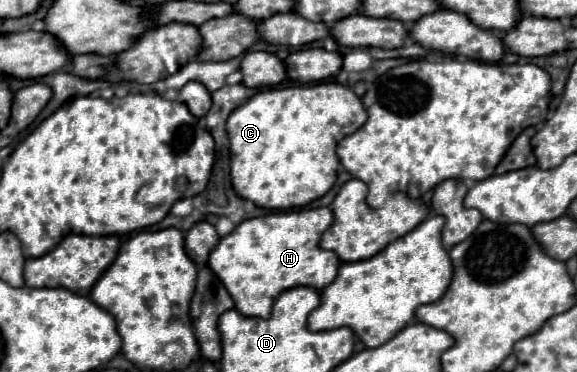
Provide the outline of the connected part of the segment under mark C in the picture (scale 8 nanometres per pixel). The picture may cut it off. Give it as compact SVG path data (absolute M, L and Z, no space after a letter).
M319 82L307 86L287 86L261 90L235 108L227 120L231 150L231 182L235 192L253 204L269 210L291 210L307 206L325 196L337 178L337 142L355 134L367 122L367 110L355 92L339 82Z

